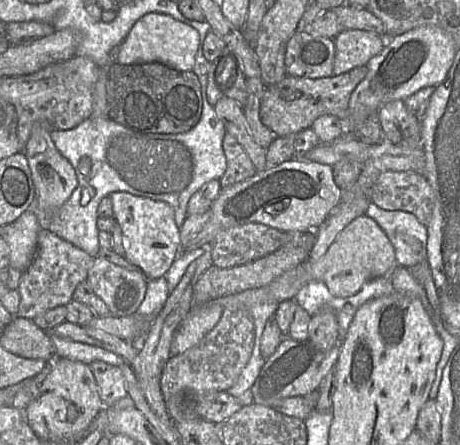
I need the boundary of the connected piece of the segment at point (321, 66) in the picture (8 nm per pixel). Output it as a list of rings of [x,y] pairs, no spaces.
[[[297,30],[289,39],[285,52],[286,74],[312,79],[333,75],[334,40]]]

